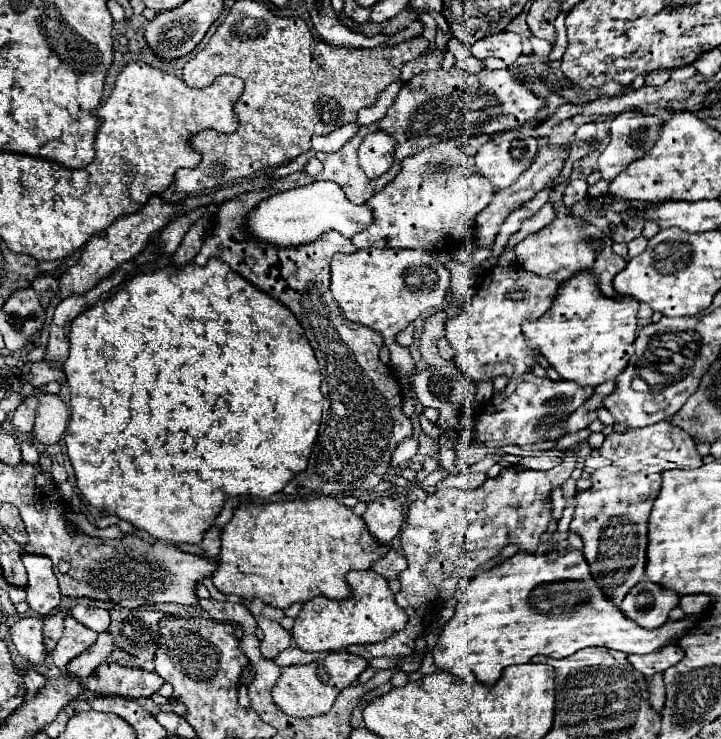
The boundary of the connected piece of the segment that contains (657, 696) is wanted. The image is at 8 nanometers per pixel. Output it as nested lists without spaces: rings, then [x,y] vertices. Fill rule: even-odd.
[[[656,673],[656,675],[650,679],[650,705],[652,705],[656,711],[662,711],[662,707],[664,707],[664,697],[666,697],[666,689],[664,689],[664,683],[662,683],[662,673]]]

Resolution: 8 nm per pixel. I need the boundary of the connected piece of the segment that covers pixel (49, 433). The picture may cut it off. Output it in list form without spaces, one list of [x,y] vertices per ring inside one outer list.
[[[38,395],[38,409],[36,409],[36,421],[32,429],[32,437],[42,447],[56,445],[62,439],[62,433],[68,425],[68,407],[62,403],[58,395]]]

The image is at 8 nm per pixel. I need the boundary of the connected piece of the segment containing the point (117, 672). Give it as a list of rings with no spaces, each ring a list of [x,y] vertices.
[[[102,663],[88,677],[86,687],[100,695],[120,695],[120,697],[150,697],[162,687],[158,673],[144,671],[138,667],[122,667],[118,663]]]

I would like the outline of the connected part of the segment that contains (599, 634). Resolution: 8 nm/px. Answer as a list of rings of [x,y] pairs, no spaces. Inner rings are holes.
[[[568,549],[568,551],[562,553],[556,561],[546,561],[542,555],[532,555],[532,553],[524,553],[524,551],[522,551],[522,553],[516,553],[516,555],[508,557],[508,559],[504,559],[502,563],[494,565],[494,567],[488,569],[488,571],[478,571],[478,573],[476,573],[476,577],[470,581],[470,585],[468,585],[467,589],[464,591],[462,598],[456,603],[456,613],[454,613],[454,617],[452,617],[452,619],[444,625],[444,629],[442,629],[442,635],[440,635],[440,639],[438,639],[438,645],[434,647],[434,661],[436,661],[436,665],[438,665],[440,669],[444,669],[444,671],[450,671],[450,673],[460,675],[460,677],[470,677],[470,675],[472,675],[476,681],[482,681],[482,683],[486,683],[486,685],[494,685],[494,683],[498,681],[498,677],[502,675],[502,671],[504,671],[508,665],[526,663],[526,661],[530,661],[534,655],[548,655],[548,657],[560,659],[560,657],[568,657],[568,655],[572,655],[572,653],[576,653],[578,649],[584,649],[584,647],[606,647],[606,649],[622,651],[622,653],[626,653],[626,655],[632,655],[632,653],[636,653],[636,655],[652,653],[652,651],[656,651],[656,649],[660,649],[660,647],[664,647],[664,645],[668,645],[668,643],[678,641],[682,635],[690,633],[690,631],[696,627],[696,621],[698,621],[702,615],[704,615],[704,613],[692,615],[692,617],[686,615],[686,617],[680,619],[680,621],[666,621],[662,627],[652,629],[652,631],[650,631],[650,629],[644,629],[644,627],[638,627],[638,623],[630,623],[630,619],[626,619],[626,615],[622,615],[622,611],[620,611],[618,607],[614,607],[614,603],[610,603],[610,599],[606,599],[606,595],[602,595],[598,583],[596,583],[594,577],[590,575],[590,567],[588,567],[588,563],[586,563],[582,551],[578,551],[578,549]],[[574,581],[584,581],[584,589],[574,587],[574,585],[578,585],[578,583],[574,583]]]

